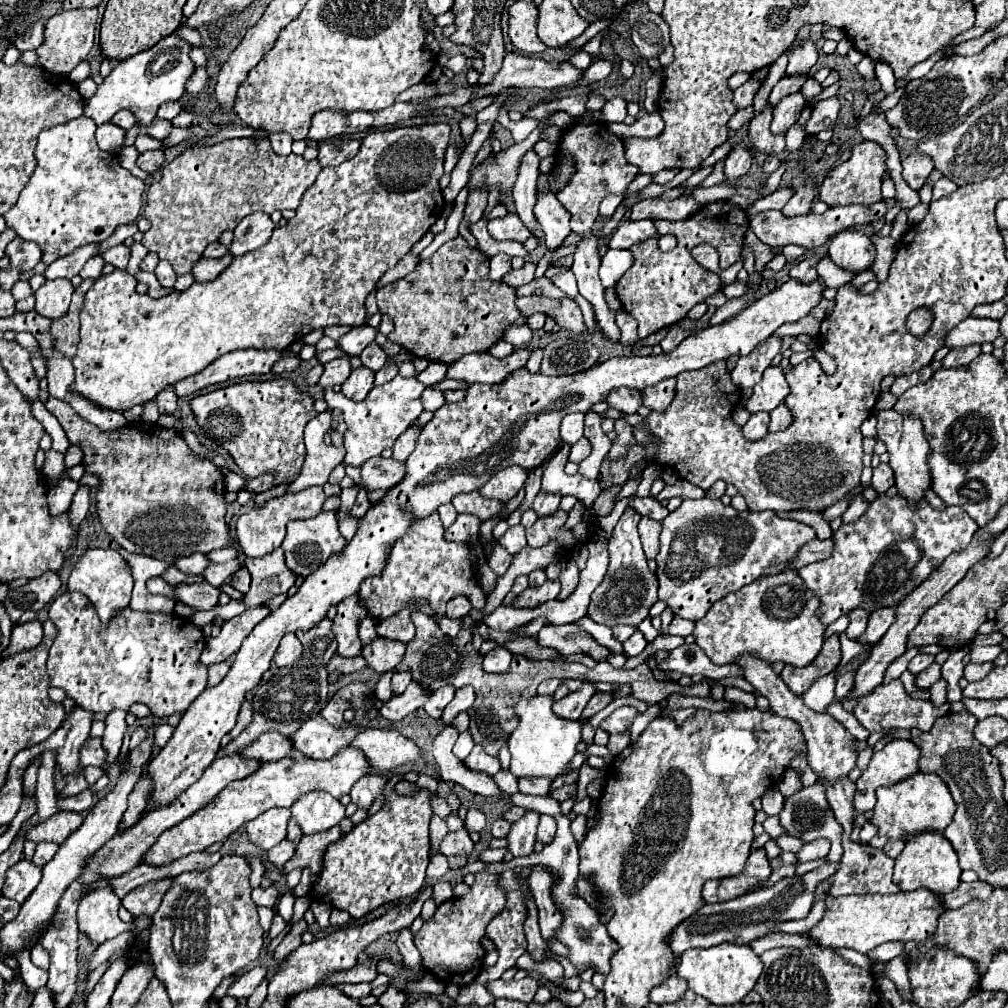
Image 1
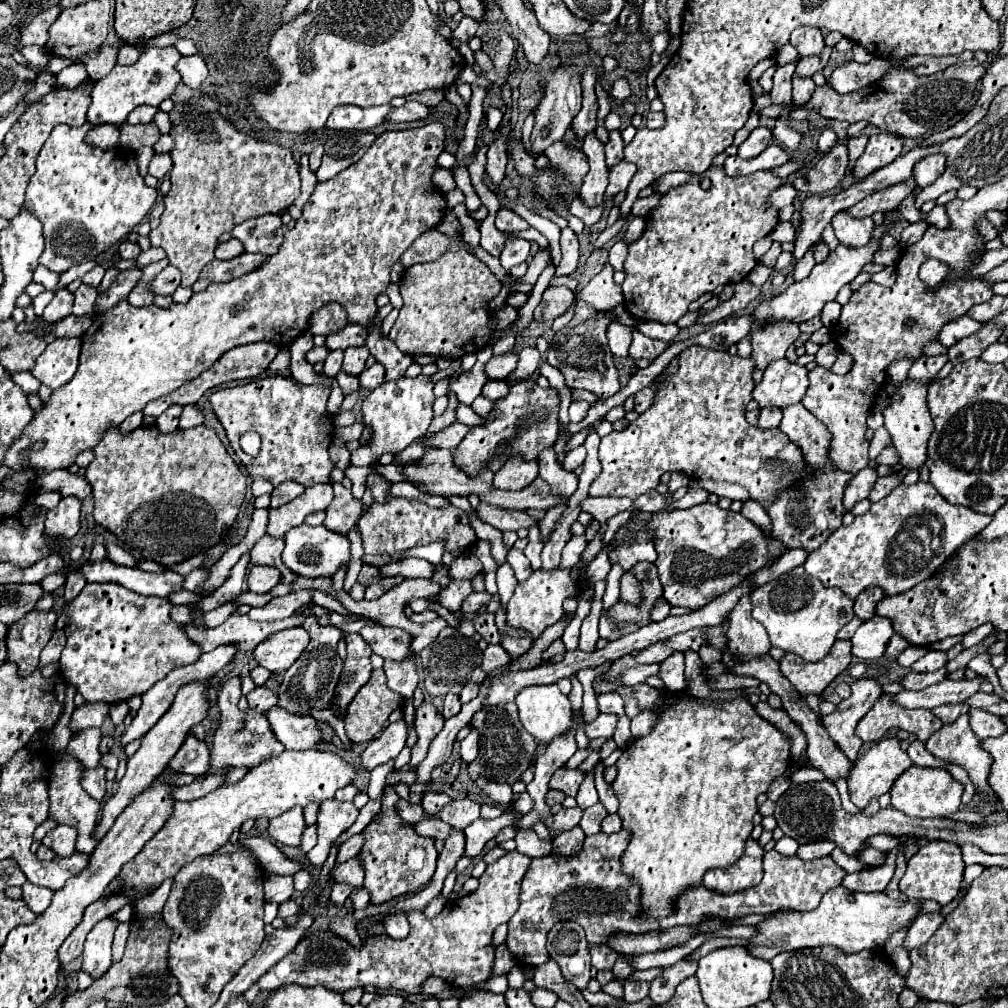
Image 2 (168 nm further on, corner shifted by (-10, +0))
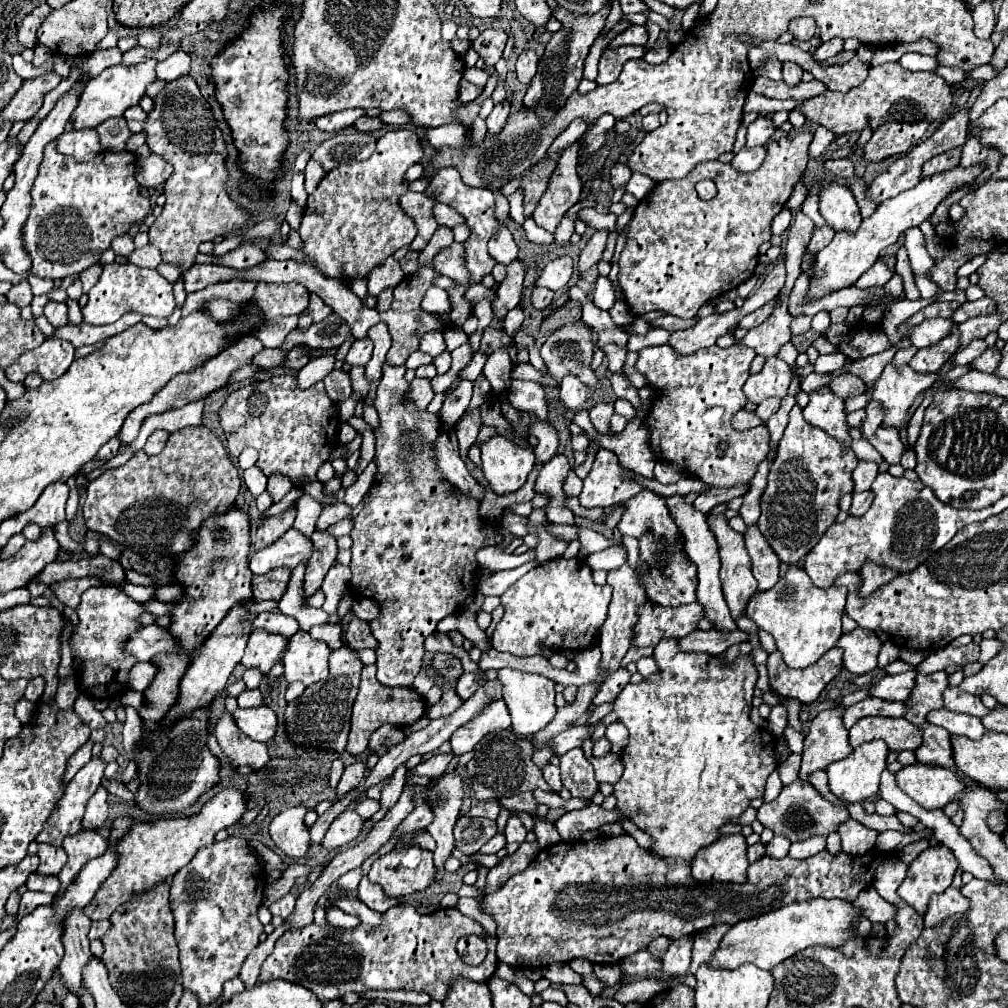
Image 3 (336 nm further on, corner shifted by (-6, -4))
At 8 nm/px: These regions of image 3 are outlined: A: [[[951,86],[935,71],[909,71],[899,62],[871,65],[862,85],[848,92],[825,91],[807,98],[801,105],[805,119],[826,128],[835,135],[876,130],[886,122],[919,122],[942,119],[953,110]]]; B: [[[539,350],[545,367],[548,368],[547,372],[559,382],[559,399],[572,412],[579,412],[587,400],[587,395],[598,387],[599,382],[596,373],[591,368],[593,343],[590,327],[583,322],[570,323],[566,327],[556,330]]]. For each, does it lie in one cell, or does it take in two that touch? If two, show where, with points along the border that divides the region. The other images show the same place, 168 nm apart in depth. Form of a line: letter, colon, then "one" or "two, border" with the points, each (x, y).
A: one
B: two, border (560, 383), (571, 372), (590, 390)

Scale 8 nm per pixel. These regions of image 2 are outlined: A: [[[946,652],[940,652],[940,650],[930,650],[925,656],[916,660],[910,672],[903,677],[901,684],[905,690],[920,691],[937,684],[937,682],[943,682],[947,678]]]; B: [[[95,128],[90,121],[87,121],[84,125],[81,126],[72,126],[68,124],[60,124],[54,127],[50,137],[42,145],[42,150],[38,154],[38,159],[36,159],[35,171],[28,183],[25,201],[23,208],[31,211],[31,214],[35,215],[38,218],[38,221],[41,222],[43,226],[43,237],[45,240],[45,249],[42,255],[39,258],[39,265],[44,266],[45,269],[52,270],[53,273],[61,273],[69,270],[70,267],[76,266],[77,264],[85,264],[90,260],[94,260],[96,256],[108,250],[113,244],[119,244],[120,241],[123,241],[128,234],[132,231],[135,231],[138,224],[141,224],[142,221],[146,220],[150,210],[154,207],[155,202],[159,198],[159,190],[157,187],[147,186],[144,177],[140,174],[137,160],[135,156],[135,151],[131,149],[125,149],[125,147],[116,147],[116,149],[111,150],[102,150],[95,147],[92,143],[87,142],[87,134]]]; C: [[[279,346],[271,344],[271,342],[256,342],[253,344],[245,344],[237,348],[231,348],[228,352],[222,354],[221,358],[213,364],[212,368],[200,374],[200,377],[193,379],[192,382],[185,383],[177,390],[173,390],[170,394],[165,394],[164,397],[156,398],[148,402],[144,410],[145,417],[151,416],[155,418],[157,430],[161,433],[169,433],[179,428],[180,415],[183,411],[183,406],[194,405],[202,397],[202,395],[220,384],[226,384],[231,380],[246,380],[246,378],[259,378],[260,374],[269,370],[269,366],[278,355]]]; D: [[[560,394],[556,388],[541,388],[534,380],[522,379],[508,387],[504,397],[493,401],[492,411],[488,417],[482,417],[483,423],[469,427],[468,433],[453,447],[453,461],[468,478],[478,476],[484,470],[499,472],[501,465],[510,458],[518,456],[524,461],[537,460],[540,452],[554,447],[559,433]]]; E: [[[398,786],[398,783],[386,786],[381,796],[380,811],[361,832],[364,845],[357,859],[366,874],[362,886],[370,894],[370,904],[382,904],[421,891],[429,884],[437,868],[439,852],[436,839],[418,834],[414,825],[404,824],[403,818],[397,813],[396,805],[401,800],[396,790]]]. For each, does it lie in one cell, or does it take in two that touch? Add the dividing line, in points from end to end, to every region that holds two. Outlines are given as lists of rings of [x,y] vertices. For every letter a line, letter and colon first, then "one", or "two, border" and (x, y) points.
A: two, border (945, 667), (941, 666), (938, 669), (927, 672), (910, 671)
B: one
C: two, border (182, 406), (179, 403), (172, 403), (155, 419)
D: one
E: one

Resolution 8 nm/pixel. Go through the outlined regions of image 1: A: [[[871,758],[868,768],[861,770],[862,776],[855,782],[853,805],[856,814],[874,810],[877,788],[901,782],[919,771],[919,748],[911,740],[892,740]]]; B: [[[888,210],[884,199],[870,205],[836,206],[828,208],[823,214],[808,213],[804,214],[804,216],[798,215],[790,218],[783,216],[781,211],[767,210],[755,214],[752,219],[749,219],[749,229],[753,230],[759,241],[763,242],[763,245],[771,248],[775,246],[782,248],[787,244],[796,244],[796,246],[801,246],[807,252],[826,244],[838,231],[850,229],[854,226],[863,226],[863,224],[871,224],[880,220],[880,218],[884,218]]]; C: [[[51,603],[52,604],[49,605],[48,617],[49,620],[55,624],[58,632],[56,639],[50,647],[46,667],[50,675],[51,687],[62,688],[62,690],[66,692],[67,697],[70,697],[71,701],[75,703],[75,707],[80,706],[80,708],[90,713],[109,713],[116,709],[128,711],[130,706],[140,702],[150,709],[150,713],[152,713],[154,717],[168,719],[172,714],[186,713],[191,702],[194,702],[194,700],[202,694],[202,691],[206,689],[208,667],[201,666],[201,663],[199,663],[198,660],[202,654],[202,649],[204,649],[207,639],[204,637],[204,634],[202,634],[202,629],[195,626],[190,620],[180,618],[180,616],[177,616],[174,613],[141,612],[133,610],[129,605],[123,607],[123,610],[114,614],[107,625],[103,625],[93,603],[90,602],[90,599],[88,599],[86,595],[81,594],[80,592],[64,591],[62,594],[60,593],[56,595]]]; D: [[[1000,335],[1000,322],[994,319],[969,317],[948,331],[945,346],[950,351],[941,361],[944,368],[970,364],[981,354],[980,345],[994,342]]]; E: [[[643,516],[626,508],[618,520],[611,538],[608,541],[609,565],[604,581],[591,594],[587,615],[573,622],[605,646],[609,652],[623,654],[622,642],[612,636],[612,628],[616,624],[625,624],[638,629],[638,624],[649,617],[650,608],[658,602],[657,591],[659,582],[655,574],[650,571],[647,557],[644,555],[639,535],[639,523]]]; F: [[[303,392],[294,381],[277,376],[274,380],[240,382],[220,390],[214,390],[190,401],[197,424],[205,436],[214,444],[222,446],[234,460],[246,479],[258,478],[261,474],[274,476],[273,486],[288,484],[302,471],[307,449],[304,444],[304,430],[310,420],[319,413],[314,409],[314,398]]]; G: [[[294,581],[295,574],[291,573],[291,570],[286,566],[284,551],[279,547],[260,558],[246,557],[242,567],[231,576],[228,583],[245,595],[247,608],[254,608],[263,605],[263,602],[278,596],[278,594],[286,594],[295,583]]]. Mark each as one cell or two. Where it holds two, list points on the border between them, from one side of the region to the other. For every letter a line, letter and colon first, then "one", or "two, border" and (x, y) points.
A: one
B: one
C: one
D: two, border (979, 345), (974, 343), (950, 349)
E: two, border (587, 615), (598, 623), (603, 623), (611, 628)
F: one
G: two, border (242, 565), (250, 575), (249, 589), (245, 595)

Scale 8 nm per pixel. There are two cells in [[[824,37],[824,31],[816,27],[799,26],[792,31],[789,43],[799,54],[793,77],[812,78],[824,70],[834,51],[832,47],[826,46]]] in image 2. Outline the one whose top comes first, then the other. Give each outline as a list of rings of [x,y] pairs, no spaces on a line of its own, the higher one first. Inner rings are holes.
[[[799,26],[792,31],[789,43],[798,50],[799,57],[817,56],[826,49],[825,33],[819,28]]]
[[[826,47],[820,55],[808,56],[806,58],[799,57],[793,77],[812,78],[817,72],[822,72],[826,64],[828,64],[833,51],[832,47]]]

